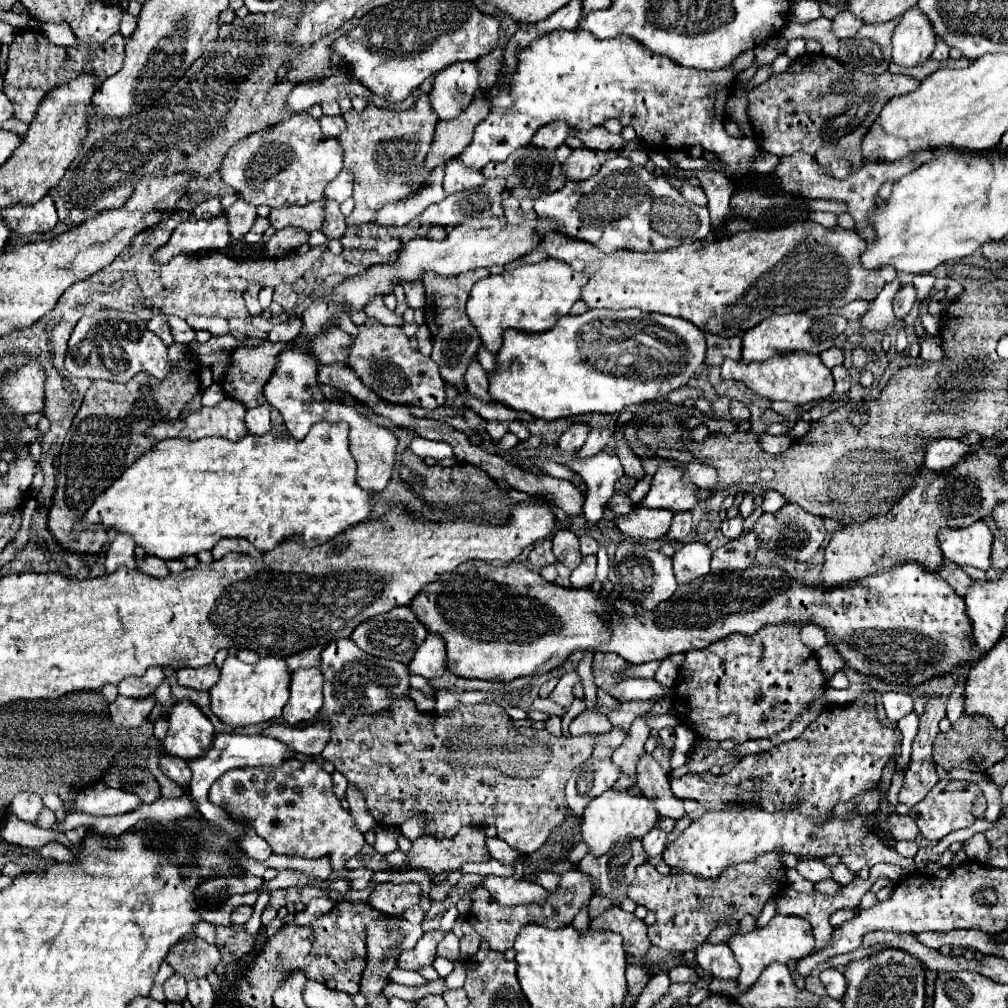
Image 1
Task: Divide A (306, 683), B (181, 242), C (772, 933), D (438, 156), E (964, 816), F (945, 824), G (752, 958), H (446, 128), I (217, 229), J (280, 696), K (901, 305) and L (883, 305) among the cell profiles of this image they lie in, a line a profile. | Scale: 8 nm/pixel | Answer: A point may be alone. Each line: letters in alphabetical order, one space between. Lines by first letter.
A
B I
C G
D H
E F
J
K
L

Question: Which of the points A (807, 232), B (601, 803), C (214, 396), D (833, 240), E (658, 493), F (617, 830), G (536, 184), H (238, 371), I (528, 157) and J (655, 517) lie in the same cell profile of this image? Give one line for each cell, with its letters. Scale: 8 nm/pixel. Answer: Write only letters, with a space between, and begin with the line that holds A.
A D
B F
C
E
G I
H
J

